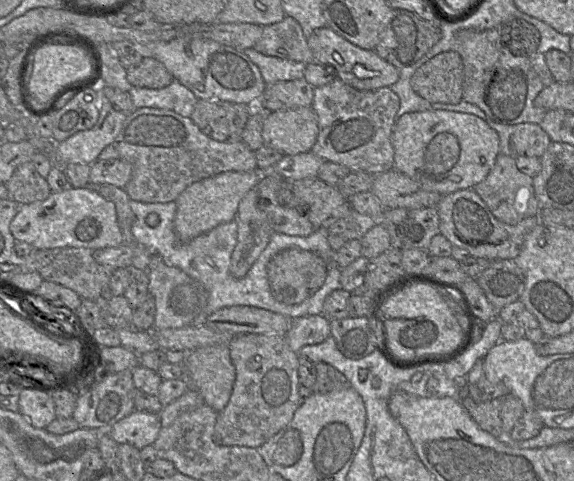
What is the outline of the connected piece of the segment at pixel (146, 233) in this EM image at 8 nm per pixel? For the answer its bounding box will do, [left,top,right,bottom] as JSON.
[130,199,341,326]

